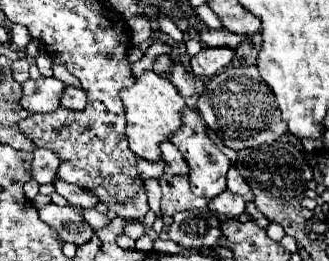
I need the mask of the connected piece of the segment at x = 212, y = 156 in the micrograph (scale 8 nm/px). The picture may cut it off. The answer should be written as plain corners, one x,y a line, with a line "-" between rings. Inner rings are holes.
187,107
183,115
185,115
185,117
183,117
183,127
181,127
177,133
173,133
173,135
169,137
169,141
173,141
173,143
183,151
183,155
185,155
189,167
191,167
189,181
191,181
193,193
199,195
199,197
205,197
207,201
211,201
213,197
221,195
221,193
227,189
225,175
227,175
227,171
229,171
229,167
231,167
231,159
225,157
225,155
209,141
207,133
205,133
205,121
203,121
203,117
201,117
195,109
189,109
189,107

